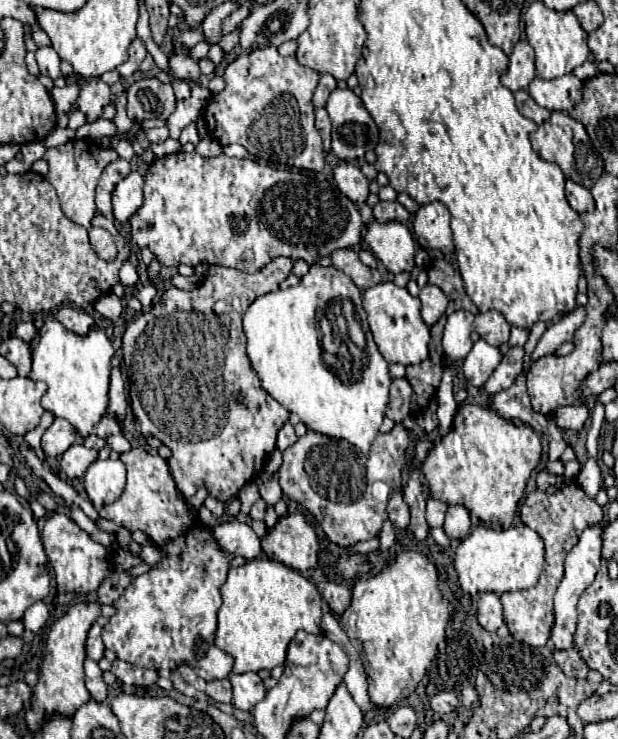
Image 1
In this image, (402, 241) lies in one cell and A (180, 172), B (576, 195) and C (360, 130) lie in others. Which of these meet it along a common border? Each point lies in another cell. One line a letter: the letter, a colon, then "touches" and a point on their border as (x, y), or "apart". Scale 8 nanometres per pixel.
A: touches (362, 233)
B: apart
C: apart

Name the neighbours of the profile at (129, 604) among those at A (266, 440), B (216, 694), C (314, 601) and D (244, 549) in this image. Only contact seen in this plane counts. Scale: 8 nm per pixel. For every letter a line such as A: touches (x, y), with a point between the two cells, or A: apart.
A: touches (175, 482)
B: touches (217, 678)
C: touches (217, 623)
D: touches (220, 544)

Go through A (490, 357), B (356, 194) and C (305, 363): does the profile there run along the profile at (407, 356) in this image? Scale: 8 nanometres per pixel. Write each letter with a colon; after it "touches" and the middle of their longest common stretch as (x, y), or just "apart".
A: apart
B: apart
C: touches (370, 331)

